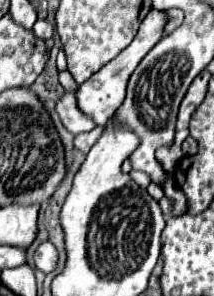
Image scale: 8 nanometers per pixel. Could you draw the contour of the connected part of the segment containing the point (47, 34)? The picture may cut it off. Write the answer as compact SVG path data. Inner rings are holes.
M37 21L35 25L33 25L33 33L35 33L35 37L39 37L39 39L51 39L51 35L53 35L53 25L49 23L49 21Z

